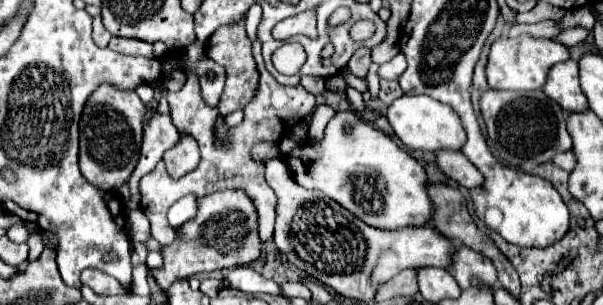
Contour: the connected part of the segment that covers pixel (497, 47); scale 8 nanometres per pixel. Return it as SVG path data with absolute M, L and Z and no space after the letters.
M520 35L516 39L500 37L490 47L490 59L486 65L486 77L490 89L512 89L512 91L536 91L546 83L546 75L552 65L570 59L570 53L564 45L550 39L534 39Z

